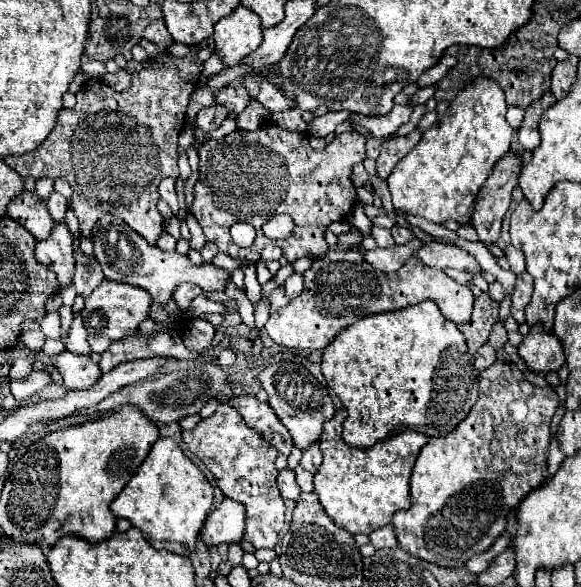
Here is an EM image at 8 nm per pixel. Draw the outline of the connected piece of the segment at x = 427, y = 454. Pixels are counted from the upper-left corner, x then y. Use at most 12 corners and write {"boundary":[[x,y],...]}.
{"boundary":[[481,372],[467,422],[431,438],[403,550],[461,568],[547,478],[551,386]]}

